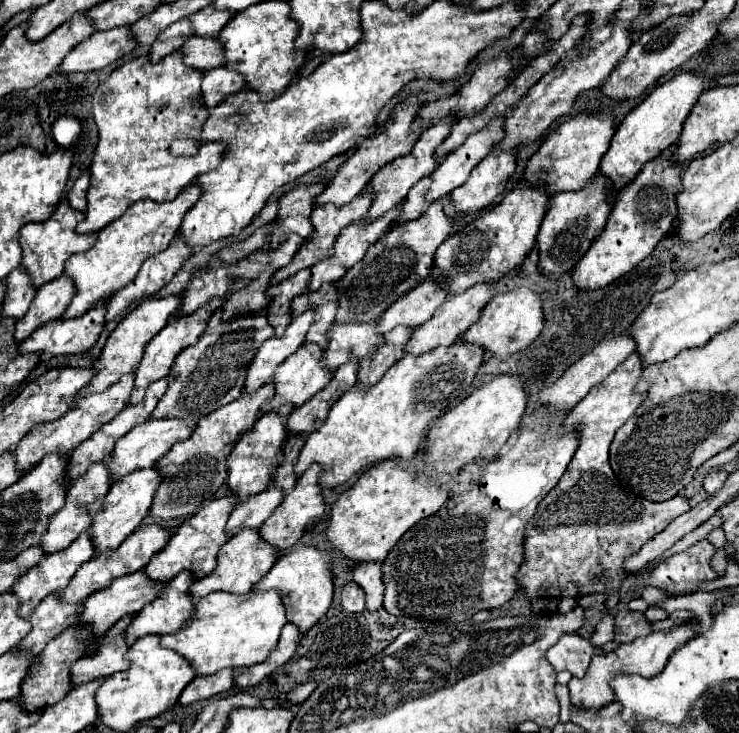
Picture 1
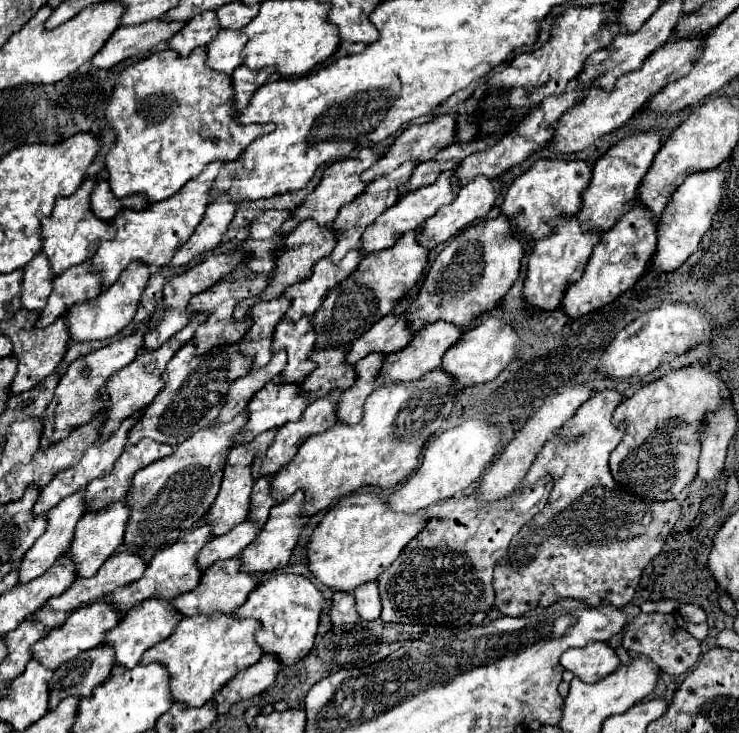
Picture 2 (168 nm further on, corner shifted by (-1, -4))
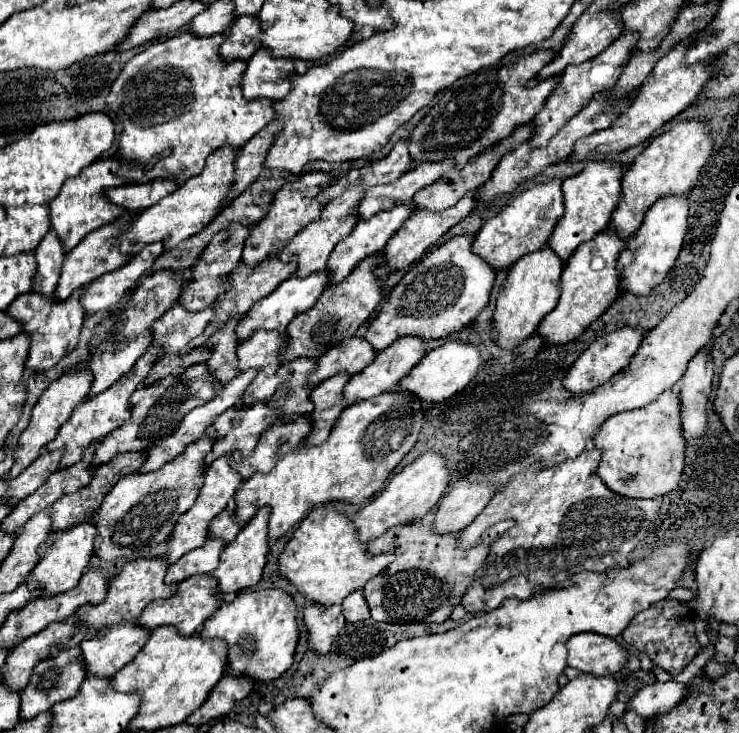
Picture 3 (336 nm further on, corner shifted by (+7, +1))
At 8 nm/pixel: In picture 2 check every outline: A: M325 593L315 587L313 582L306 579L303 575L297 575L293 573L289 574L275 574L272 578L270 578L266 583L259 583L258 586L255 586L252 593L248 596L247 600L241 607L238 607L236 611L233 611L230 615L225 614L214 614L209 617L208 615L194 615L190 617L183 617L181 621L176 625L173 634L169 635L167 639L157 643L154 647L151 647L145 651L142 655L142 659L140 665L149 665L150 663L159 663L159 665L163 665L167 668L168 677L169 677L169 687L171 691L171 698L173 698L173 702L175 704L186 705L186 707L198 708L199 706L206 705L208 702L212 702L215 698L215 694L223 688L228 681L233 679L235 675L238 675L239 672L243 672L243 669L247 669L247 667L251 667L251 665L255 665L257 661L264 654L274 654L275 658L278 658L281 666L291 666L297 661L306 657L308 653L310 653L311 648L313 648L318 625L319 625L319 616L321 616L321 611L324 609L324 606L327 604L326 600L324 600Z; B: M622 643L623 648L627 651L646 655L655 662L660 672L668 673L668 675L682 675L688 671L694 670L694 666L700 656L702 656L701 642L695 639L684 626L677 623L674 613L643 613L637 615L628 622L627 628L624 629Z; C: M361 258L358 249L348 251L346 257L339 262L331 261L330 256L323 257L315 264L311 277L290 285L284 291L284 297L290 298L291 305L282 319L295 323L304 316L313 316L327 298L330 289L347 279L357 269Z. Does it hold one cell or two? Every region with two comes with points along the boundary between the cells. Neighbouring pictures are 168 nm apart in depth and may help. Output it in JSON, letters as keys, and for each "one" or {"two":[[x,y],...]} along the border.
{"A":{"two":[[231,616],[254,618],[259,622],[254,641],[264,653]]},"B":"one","C":"one"}

